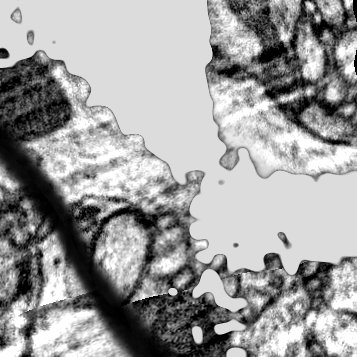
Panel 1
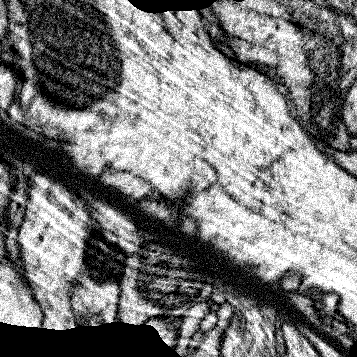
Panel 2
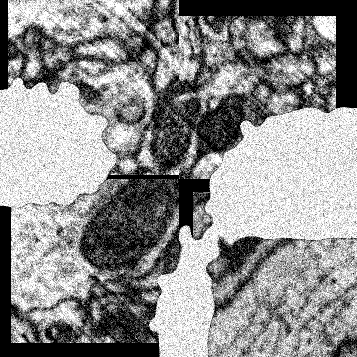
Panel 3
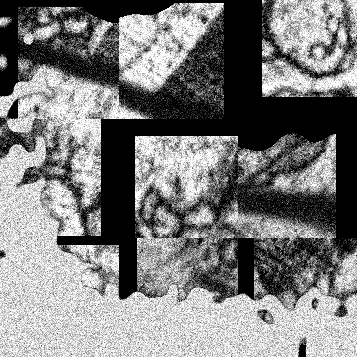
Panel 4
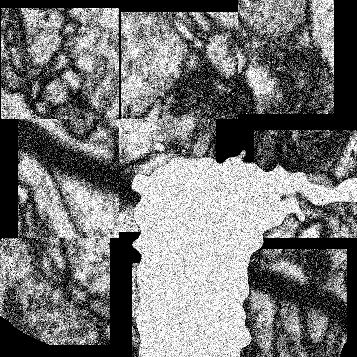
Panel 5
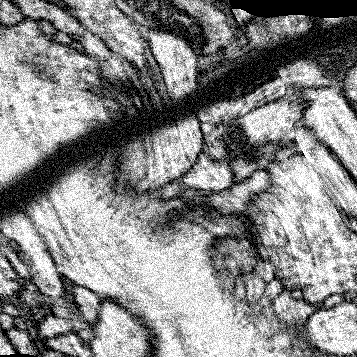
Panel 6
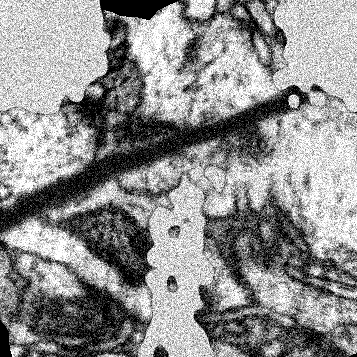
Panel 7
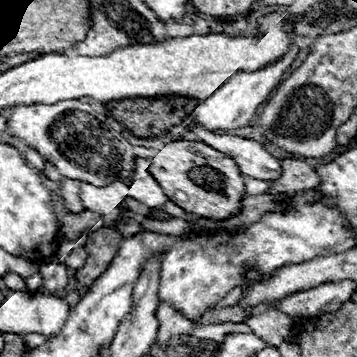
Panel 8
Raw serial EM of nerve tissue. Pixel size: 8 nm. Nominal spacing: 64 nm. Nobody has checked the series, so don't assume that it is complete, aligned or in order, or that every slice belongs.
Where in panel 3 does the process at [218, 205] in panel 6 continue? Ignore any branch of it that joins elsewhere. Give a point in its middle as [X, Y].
[148, 57]

